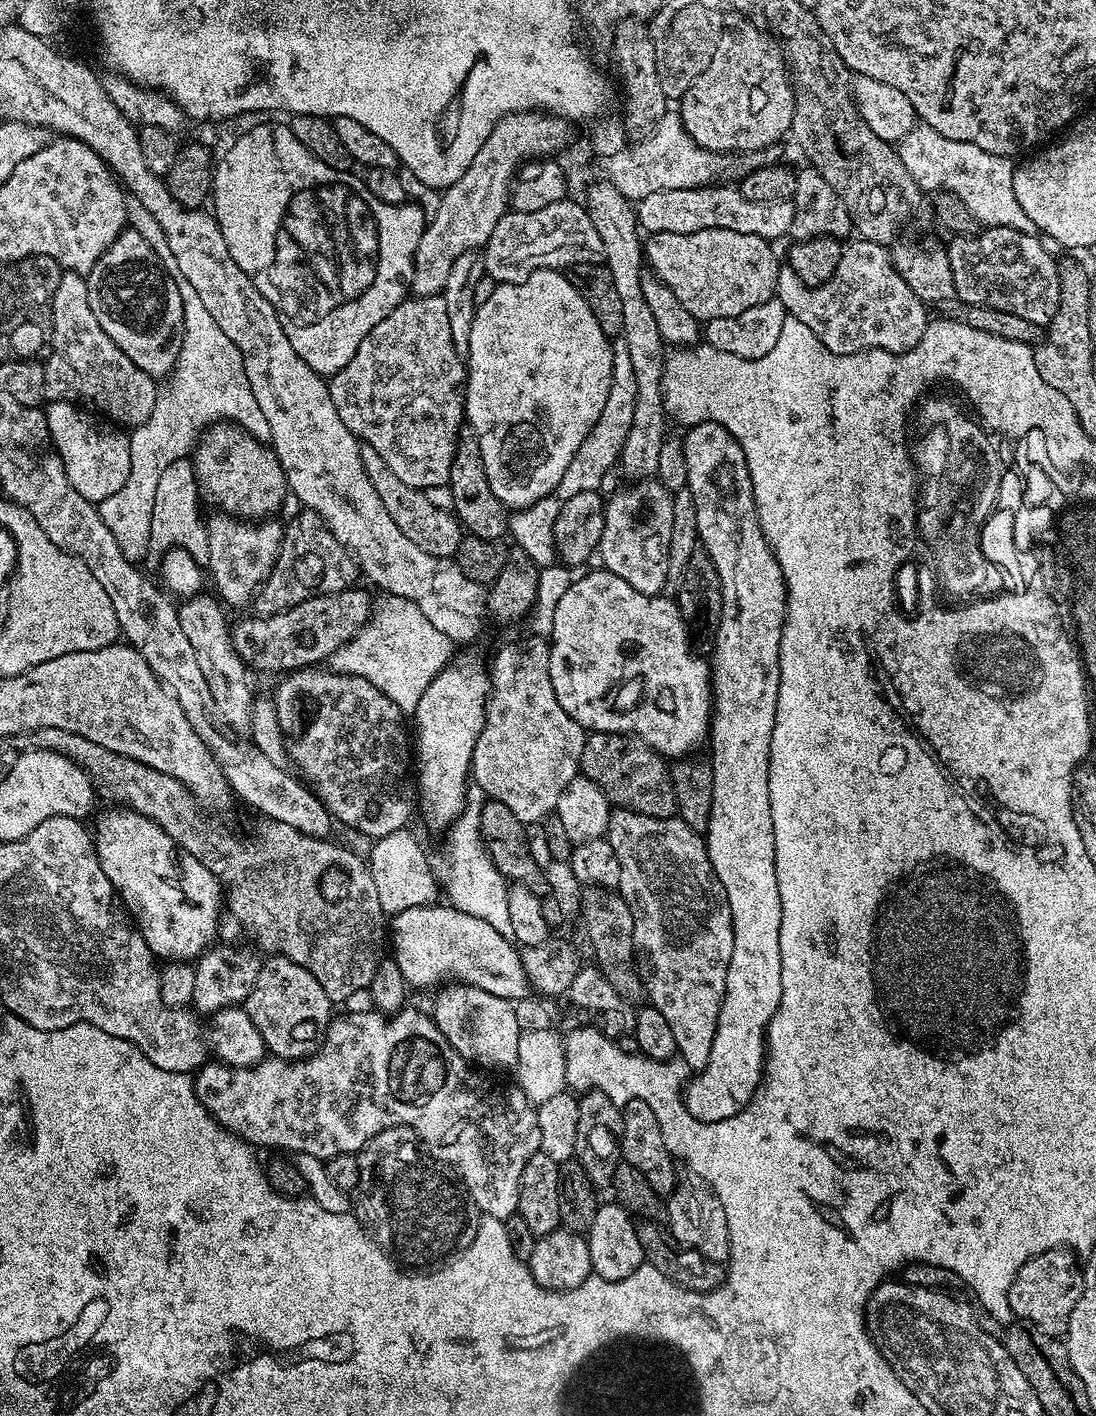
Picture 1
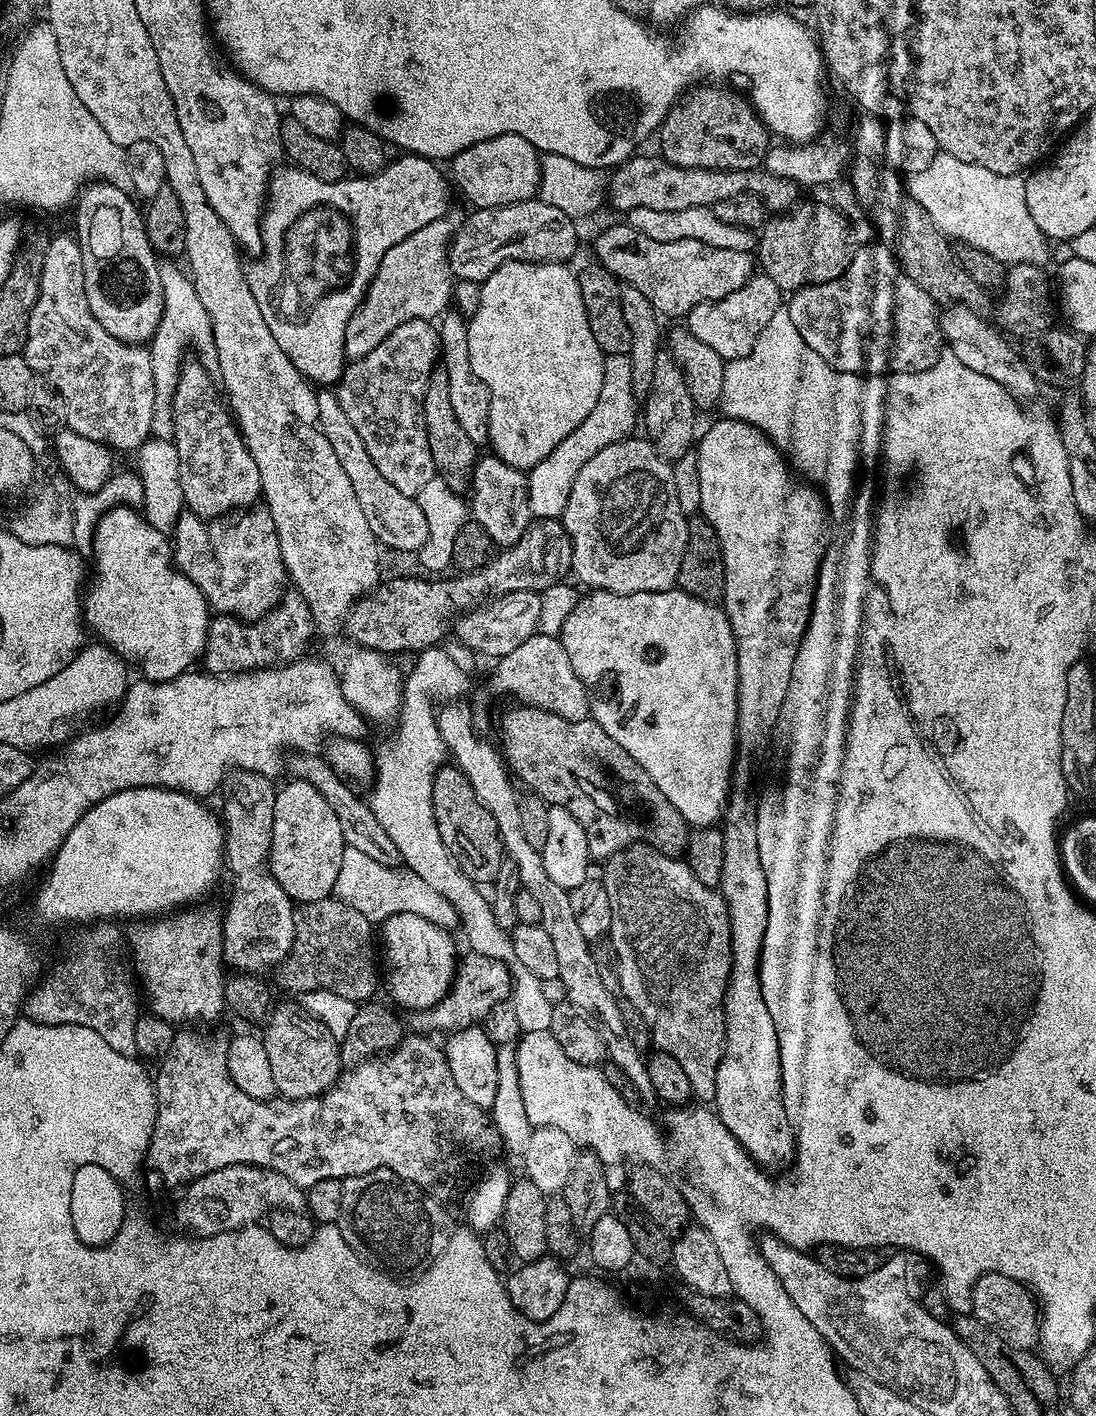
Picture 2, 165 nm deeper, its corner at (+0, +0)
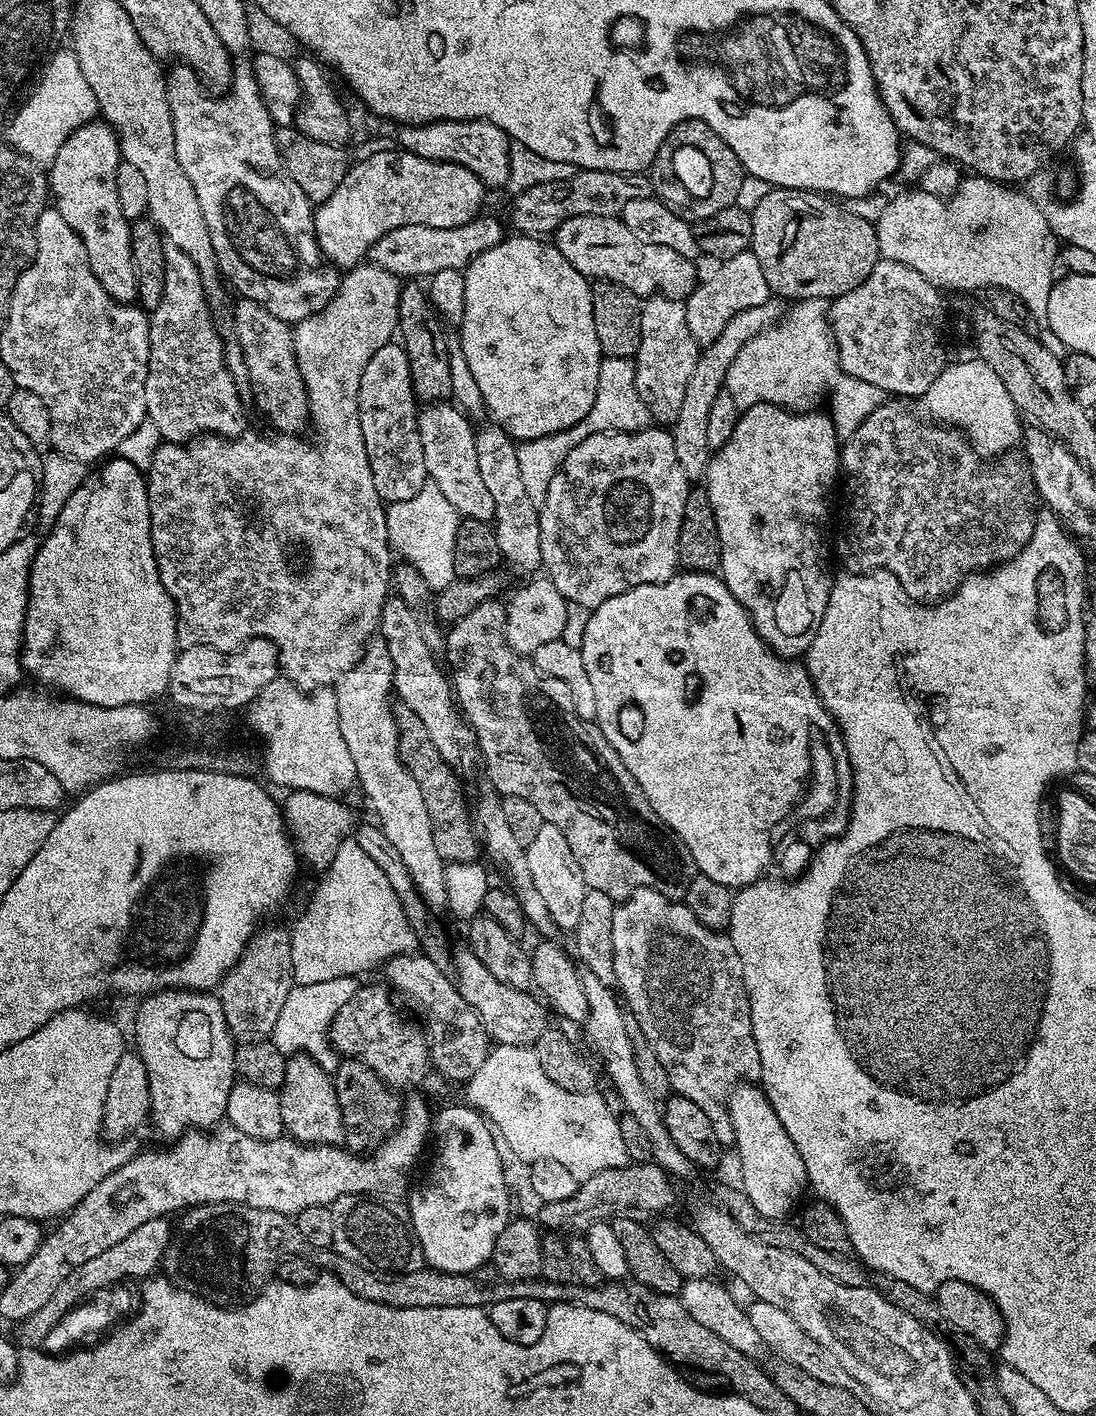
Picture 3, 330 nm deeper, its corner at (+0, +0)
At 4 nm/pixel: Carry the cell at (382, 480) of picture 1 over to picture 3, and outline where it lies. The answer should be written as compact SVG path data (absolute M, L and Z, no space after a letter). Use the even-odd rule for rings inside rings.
M237 299L236 336L238 347L244 357L247 375L252 375L252 384L256 387L256 404L272 419L273 429L288 434L300 430L309 423L308 396L304 392L302 374L294 354L292 328L285 320L274 318L270 310L258 306L258 302Z

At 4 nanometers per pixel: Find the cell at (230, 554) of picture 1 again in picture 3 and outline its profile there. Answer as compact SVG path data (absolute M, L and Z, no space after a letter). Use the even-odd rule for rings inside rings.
M171 246L164 250L166 286L162 286L162 302L151 309L150 362L146 374L147 419L158 426L161 437L169 444L186 444L197 436L222 436L231 438L246 431L244 404L236 389L237 377L228 369L226 344L220 341L220 332L212 321L212 308L208 291L198 274L198 266L182 250Z

